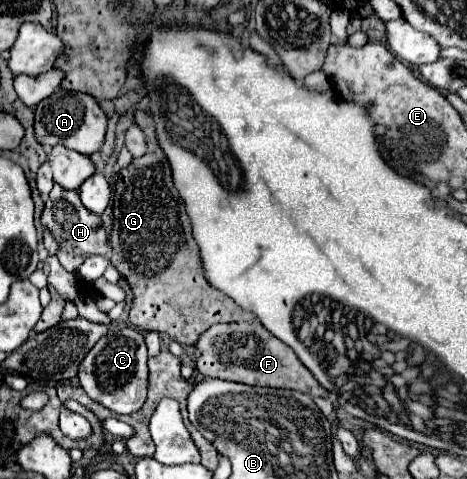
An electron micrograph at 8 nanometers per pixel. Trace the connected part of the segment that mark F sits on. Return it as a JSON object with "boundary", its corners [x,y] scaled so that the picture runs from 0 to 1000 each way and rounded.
{"boundary":[[[555,670],[537,674],[482,674],[482,678],[456,678],[439,699],[430,699],[430,712],[422,724],[422,775],[439,787],[482,791],[482,795],[507,795],[529,804],[559,804],[559,808],[615,808],[653,816],[662,825],[700,829],[704,816],[683,804],[683,795],[670,787],[670,779],[640,754],[632,733],[585,704]]]}

